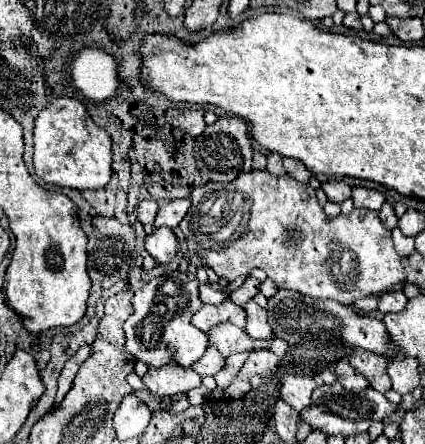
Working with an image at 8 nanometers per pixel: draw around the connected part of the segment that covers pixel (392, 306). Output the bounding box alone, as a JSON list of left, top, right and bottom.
[379,290,407,314]

